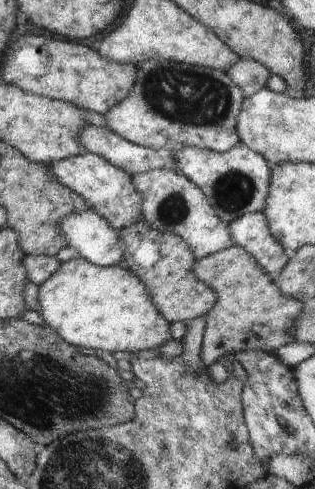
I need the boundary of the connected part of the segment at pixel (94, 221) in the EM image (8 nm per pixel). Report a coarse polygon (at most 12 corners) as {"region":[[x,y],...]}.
{"region":[[92,209],[69,214],[61,232],[79,256],[123,266],[119,231]]}

